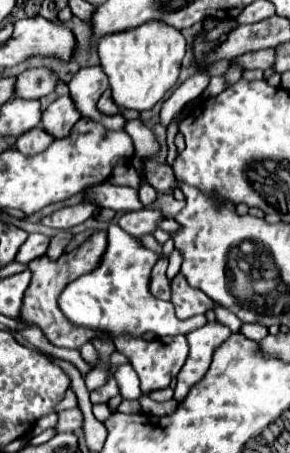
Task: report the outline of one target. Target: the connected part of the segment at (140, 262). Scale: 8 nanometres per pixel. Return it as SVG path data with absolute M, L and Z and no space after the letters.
M112 223L108 227L108 249L102 255L102 261L94 271L66 285L66 289L58 297L60 311L72 325L98 331L96 339L100 341L114 341L122 335L140 337L146 331L152 331L158 337L186 335L190 333L190 329L204 325L206 317L192 317L186 321L176 319L170 301L160 301L150 293L150 273L156 259L156 253L146 249L140 239L128 235L120 229L120 225Z

